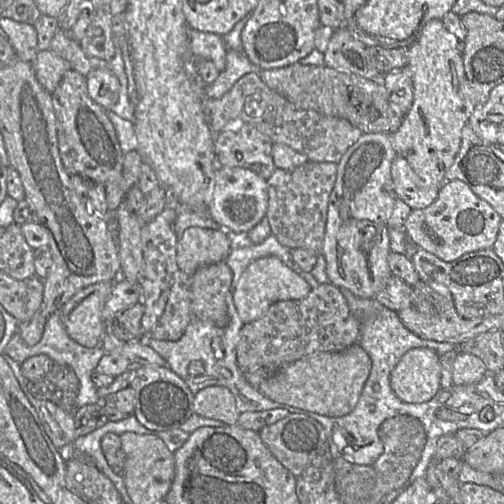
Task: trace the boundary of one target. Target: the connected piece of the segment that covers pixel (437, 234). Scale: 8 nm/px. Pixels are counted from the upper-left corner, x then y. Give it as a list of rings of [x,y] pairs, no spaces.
[[[461,180],[446,181],[439,189],[436,200],[424,209],[412,210],[404,231],[409,241],[445,262],[452,262],[461,256],[484,249],[492,249],[502,218],[485,200],[479,198]]]

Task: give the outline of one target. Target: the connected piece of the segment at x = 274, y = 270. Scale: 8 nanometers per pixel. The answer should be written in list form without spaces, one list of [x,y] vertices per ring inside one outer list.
[[[266,256],[253,261],[245,269],[233,291],[233,302],[241,320],[249,323],[261,317],[272,304],[278,301],[302,299],[311,290],[307,281],[279,258]]]

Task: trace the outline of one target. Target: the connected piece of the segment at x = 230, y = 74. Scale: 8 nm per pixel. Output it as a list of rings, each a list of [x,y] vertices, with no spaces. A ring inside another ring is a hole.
[[[228,50],[225,68],[211,85],[206,86],[205,94],[209,99],[220,98],[226,94],[241,77],[247,73],[258,73],[259,71],[260,68],[249,60],[243,50]]]

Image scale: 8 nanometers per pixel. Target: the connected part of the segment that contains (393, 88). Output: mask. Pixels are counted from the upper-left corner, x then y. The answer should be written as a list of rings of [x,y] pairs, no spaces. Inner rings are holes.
[[[404,67],[386,74],[383,84],[392,105],[404,117],[413,102],[413,81],[409,69]]]

